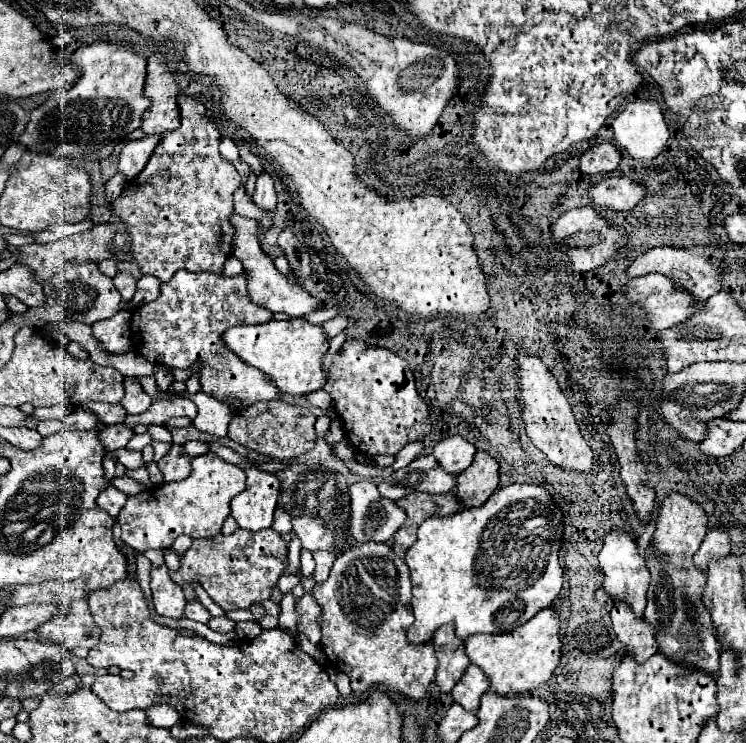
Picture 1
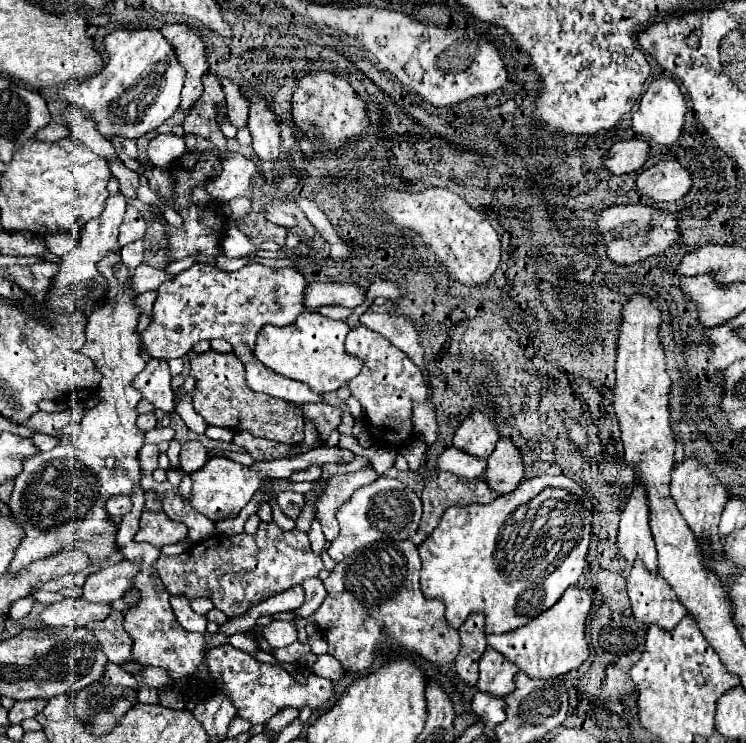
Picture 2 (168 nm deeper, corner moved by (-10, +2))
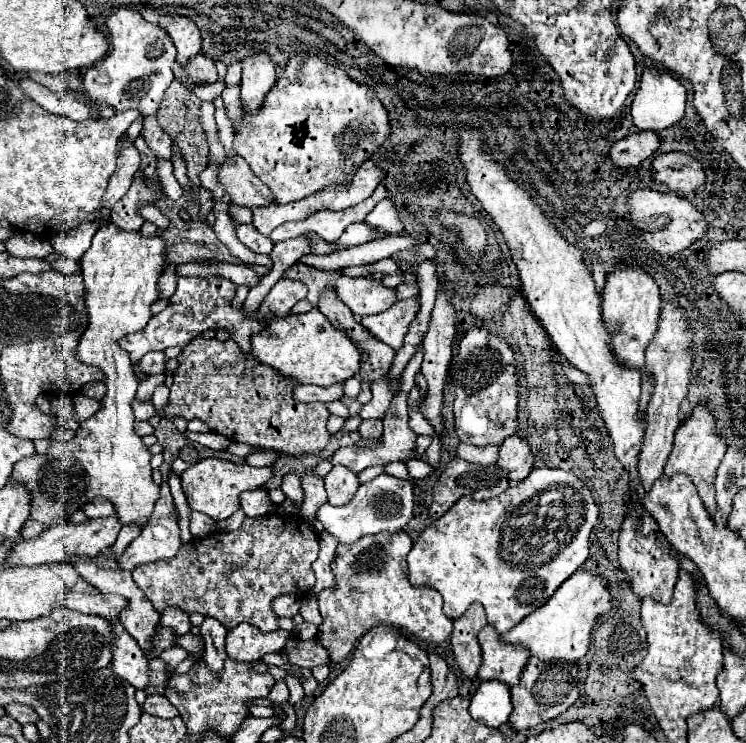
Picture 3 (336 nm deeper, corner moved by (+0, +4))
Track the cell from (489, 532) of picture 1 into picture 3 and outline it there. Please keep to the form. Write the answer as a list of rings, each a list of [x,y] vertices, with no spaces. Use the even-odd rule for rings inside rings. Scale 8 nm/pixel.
[[[534,467],[530,475],[510,485],[498,497],[486,501],[474,501],[462,497],[450,507],[438,521],[426,527],[408,553],[410,583],[414,587],[430,585],[444,599],[444,613],[450,619],[458,619],[470,603],[478,601],[486,609],[488,625],[498,633],[512,629],[526,615],[542,607],[554,591],[586,561],[588,535],[600,517],[600,509],[592,497],[592,491],[570,471]]]

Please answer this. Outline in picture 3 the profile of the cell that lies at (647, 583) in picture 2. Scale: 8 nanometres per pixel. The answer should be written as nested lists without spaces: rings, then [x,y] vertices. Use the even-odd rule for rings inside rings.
[[[632,511],[620,529],[620,537],[618,537],[618,561],[622,571],[626,573],[626,579],[632,587],[632,593],[638,595],[640,599],[644,597],[652,597],[658,603],[668,603],[672,599],[672,591],[674,585],[678,581],[678,567],[676,567],[676,557],[664,549],[658,547],[656,543],[656,523],[648,513],[640,513],[640,511]]]

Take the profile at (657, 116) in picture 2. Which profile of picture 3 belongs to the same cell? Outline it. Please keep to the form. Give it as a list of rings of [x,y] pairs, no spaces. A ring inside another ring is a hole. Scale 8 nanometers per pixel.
[[[646,67],[642,73],[640,87],[634,95],[630,113],[632,113],[632,121],[634,121],[636,129],[658,133],[658,131],[672,127],[674,123],[678,123],[684,117],[684,105],[686,105],[684,85],[678,79],[674,79],[668,71],[660,71],[656,67]]]

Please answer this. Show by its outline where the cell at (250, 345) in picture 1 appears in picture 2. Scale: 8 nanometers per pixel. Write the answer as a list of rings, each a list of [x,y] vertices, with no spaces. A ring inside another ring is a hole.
[[[304,311],[292,325],[262,327],[256,339],[254,355],[282,377],[302,381],[316,393],[330,393],[346,385],[362,371],[362,361],[358,357],[350,357],[344,349],[348,329],[350,327],[346,325],[346,321],[334,321],[316,311]]]

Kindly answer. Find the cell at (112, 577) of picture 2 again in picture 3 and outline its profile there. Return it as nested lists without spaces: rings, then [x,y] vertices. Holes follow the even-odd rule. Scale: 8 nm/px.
[[[162,463],[160,465],[160,473],[162,473],[162,485],[160,485],[160,499],[156,501],[156,507],[154,507],[154,513],[152,517],[148,519],[148,523],[144,525],[142,533],[124,549],[122,557],[116,561],[118,563],[118,569],[120,571],[132,571],[134,567],[142,565],[142,563],[152,563],[152,561],[158,561],[158,559],[170,559],[172,555],[176,555],[178,547],[182,545],[180,543],[180,537],[178,537],[178,523],[176,519],[170,517],[172,509],[174,509],[174,501],[172,501],[172,495],[170,495],[170,487],[168,487],[168,477],[170,477],[170,463]]]

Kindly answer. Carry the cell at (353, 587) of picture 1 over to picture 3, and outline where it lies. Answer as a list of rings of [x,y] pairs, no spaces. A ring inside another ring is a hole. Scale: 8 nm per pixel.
[[[406,531],[364,535],[352,545],[338,545],[336,557],[330,563],[332,573],[336,577],[336,587],[324,589],[316,595],[318,609],[322,615],[322,625],[318,625],[318,643],[328,651],[332,665],[340,665],[356,649],[356,643],[362,639],[362,635],[376,625],[392,625],[404,629],[410,637],[430,645],[442,645],[452,635],[452,621],[442,611],[440,593],[432,587],[412,587],[408,581],[406,555],[410,547],[412,539]]]

